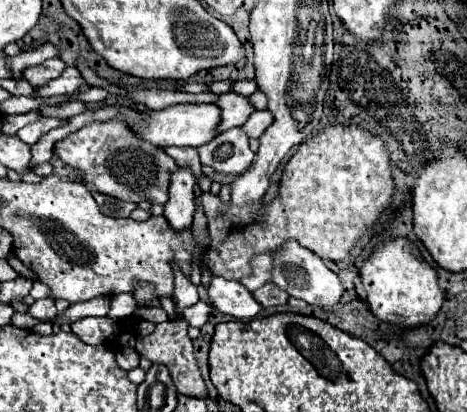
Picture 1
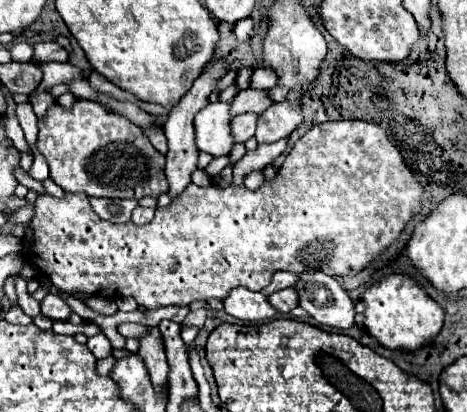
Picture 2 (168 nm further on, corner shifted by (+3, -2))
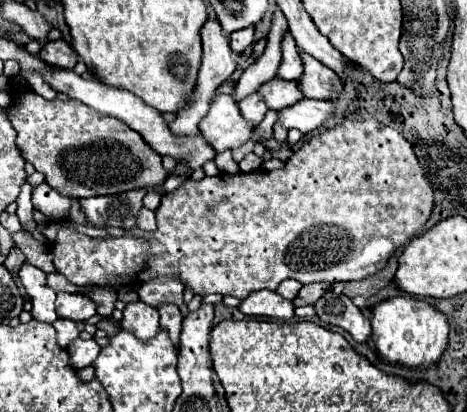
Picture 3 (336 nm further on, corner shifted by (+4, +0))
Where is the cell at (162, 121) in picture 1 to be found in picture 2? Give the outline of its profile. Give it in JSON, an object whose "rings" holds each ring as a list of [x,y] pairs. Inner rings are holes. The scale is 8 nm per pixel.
{"rings":[[[215,102],[201,108],[195,116],[195,144],[199,150],[213,156],[229,154],[233,148],[231,128],[229,128],[229,104]]]}

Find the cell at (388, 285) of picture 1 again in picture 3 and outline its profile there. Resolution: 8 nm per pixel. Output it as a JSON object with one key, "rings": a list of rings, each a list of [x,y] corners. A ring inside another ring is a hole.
{"rings":[[[390,298],[372,308],[372,340],[378,352],[390,362],[406,368],[428,368],[448,348],[448,320],[442,312],[422,300]]]}

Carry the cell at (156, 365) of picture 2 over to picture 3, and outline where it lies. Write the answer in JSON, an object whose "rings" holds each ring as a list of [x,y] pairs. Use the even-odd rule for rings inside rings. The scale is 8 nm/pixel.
{"rings":[[[142,300],[126,304],[124,318],[120,324],[122,324],[122,328],[136,334],[136,338],[140,338],[140,340],[150,340],[160,332],[158,310]]]}

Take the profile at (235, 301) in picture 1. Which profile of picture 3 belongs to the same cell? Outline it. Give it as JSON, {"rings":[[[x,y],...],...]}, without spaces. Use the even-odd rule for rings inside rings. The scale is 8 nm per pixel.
{"rings":[[[258,290],[250,294],[246,300],[242,300],[240,312],[248,316],[264,316],[264,318],[276,318],[276,320],[294,318],[292,302],[272,290]]]}

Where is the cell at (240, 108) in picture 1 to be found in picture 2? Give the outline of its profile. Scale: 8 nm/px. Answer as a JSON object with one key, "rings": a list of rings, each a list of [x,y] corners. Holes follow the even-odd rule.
{"rings":[[[247,88],[247,90],[241,90],[241,92],[233,98],[229,114],[231,114],[231,116],[239,116],[239,114],[247,114],[247,112],[261,114],[261,112],[265,112],[269,106],[271,106],[271,100],[267,98],[267,92],[265,92],[265,90]]]}

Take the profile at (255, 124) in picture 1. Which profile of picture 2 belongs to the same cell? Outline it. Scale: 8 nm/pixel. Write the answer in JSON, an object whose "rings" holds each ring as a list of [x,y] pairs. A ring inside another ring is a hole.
{"rings":[[[287,102],[271,104],[271,108],[267,108],[257,120],[255,138],[257,142],[267,144],[277,142],[281,138],[287,138],[301,122],[303,122],[301,108],[291,108],[291,104]]]}

